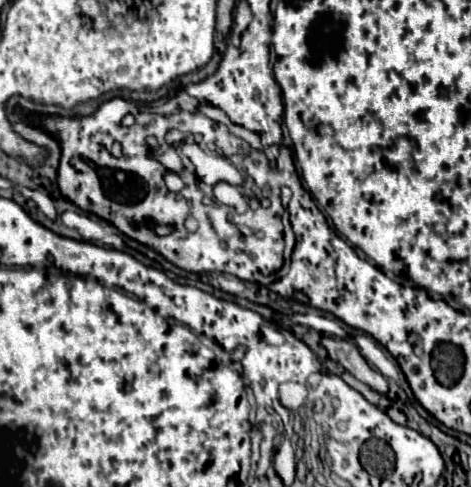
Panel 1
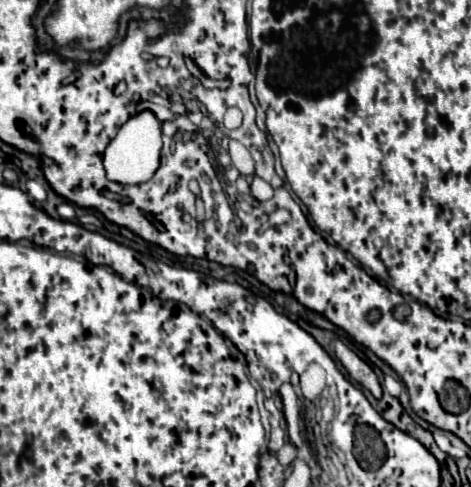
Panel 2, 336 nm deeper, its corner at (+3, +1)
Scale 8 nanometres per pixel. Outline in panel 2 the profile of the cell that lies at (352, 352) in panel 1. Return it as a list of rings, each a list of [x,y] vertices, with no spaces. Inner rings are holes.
[[[340,339],[334,342],[334,354],[342,362],[342,366],[346,368],[346,372],[350,374],[352,380],[356,380],[366,390],[370,390],[374,398],[380,398],[382,396],[382,388],[380,388],[380,382],[378,382],[374,370],[364,360],[360,360]]]

